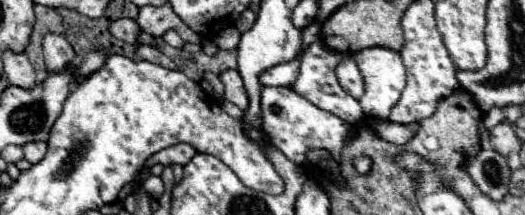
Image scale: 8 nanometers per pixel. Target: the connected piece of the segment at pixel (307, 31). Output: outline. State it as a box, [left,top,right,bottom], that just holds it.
[303,23,321,45]

